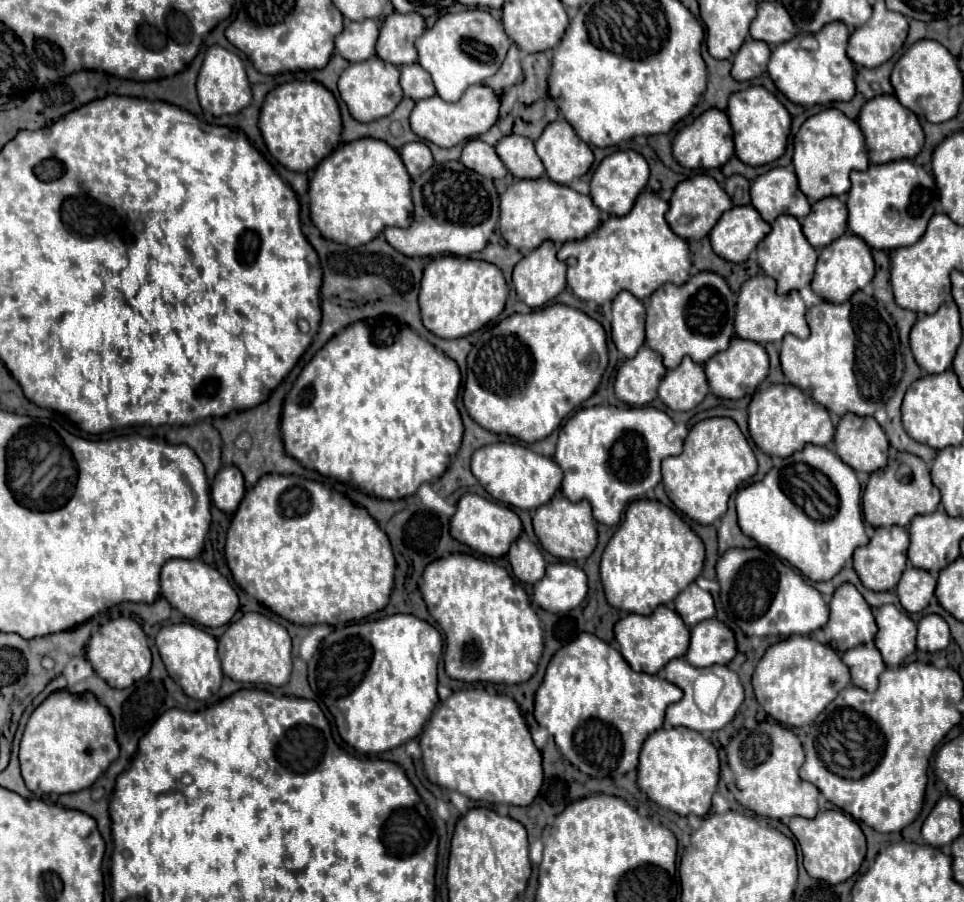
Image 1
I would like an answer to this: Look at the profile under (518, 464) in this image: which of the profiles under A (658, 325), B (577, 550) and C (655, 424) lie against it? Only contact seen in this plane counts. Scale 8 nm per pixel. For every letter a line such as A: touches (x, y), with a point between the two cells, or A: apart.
A: apart
B: touches (544, 502)
C: touches (562, 471)

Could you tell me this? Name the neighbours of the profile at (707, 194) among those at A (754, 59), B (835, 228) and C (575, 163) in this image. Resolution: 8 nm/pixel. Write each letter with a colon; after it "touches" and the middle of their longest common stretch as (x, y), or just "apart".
A: apart
B: apart
C: apart

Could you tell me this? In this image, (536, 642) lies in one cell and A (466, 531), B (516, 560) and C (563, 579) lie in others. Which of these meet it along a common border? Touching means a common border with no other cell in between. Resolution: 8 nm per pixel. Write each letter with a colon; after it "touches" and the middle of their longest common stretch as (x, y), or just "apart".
A: touches (484, 556)
B: touches (519, 581)
C: touches (532, 602)

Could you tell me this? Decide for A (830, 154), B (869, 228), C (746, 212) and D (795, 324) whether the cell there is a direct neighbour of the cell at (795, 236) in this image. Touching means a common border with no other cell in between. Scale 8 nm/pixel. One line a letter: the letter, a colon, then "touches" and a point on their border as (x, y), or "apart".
A: apart
B: apart
C: touches (763, 239)
D: touches (776, 284)

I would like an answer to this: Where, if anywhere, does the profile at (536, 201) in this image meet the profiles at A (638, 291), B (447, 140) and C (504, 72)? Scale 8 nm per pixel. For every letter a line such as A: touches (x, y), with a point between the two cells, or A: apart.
A: touches (584, 236)
B: apart
C: apart

